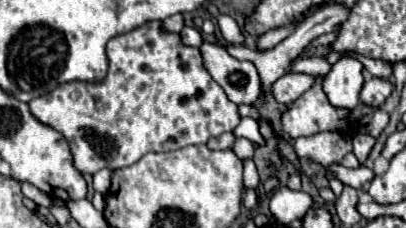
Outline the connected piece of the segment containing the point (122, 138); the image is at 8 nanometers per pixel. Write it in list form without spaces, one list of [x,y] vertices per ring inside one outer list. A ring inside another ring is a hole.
[[[147,21],[133,31],[113,37],[107,43],[107,75],[97,83],[69,81],[57,85],[51,93],[29,101],[31,113],[45,125],[57,129],[67,139],[75,167],[81,173],[97,173],[99,169],[121,169],[139,161],[145,153],[167,153],[195,143],[207,143],[209,137],[219,137],[225,131],[233,131],[239,123],[237,105],[231,103],[225,91],[215,83],[203,65],[199,47],[181,43],[179,33],[163,29],[161,21]]]

